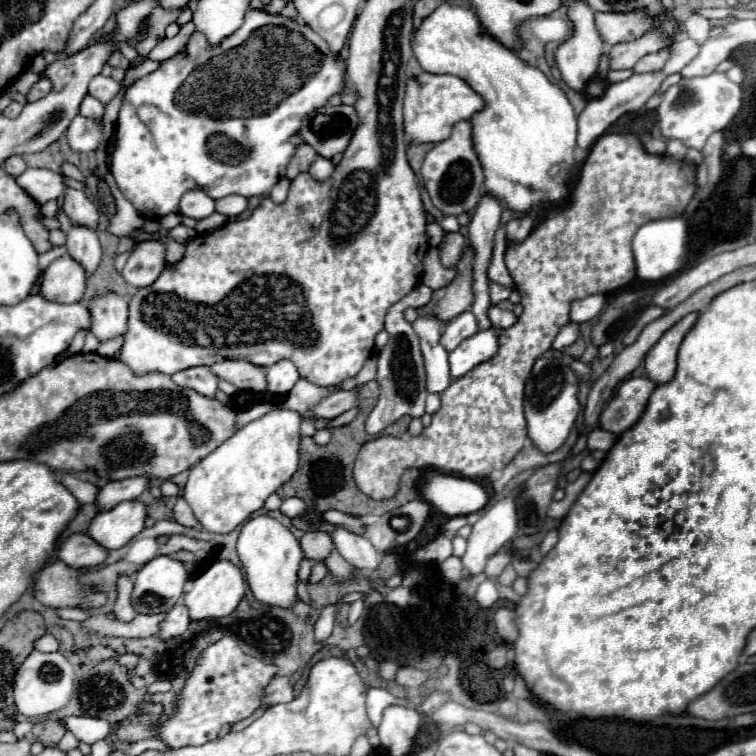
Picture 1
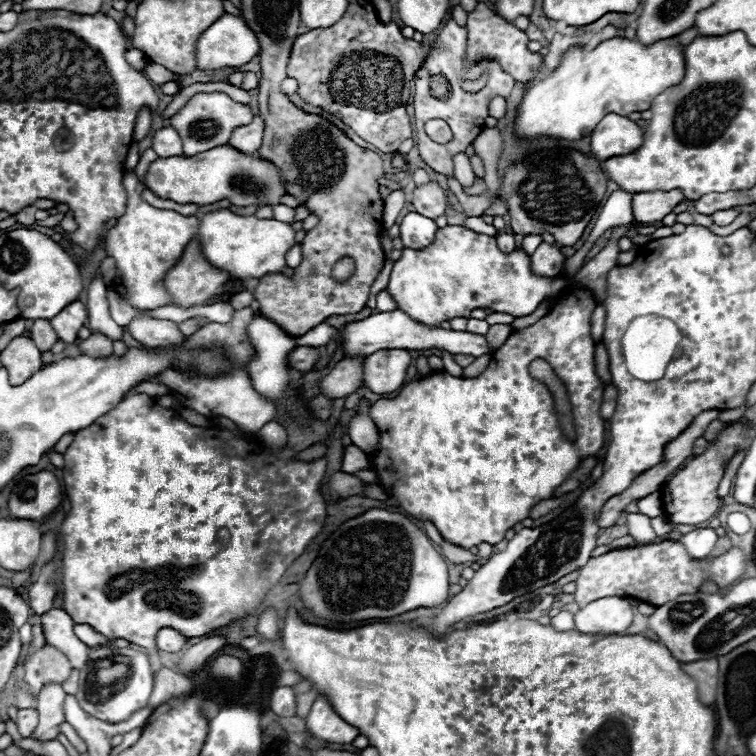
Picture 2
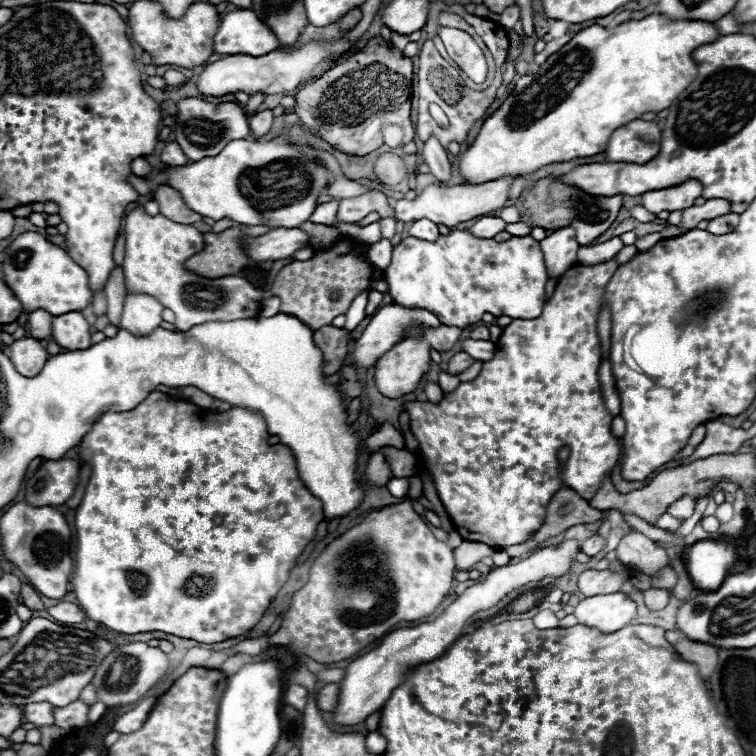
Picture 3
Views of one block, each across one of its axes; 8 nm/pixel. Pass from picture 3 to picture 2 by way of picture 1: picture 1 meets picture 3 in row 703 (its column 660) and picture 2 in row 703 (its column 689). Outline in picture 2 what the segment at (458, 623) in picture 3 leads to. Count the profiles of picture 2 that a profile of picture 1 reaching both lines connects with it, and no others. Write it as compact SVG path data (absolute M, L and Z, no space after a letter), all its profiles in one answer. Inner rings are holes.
M324 696L314 702L310 714L306 716L306 728L312 736L328 742L338 742L338 744L352 742L360 734L356 726L348 724L334 712L332 704Z

